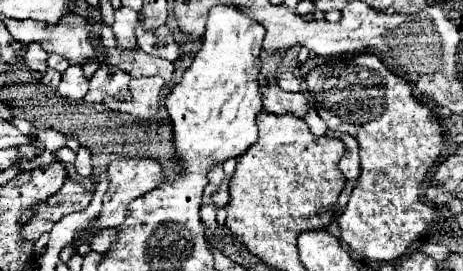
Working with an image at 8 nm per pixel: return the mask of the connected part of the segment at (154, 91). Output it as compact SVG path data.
M136 78L130 84L132 102L120 102L116 98L106 98L104 104L112 110L132 114L134 118L150 118L158 112L158 94L162 92L164 84L160 78Z

